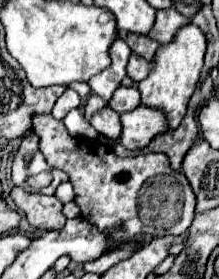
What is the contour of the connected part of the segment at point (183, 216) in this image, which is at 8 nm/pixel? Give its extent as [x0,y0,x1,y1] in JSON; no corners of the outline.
[33,116,195,242]

